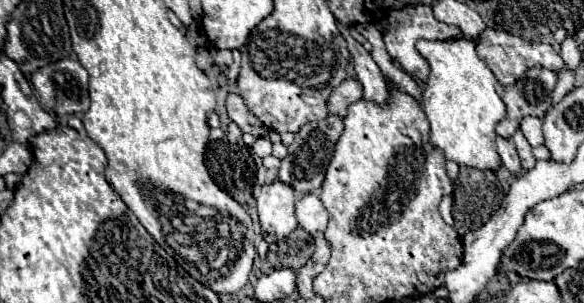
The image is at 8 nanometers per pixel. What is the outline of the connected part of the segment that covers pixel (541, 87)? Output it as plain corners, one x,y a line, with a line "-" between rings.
531,68
517,84
507,86
503,92
503,102
507,106
507,116
497,124
497,134
511,138
521,120
529,114
545,114
551,108
551,90
555,88
557,74
545,68

